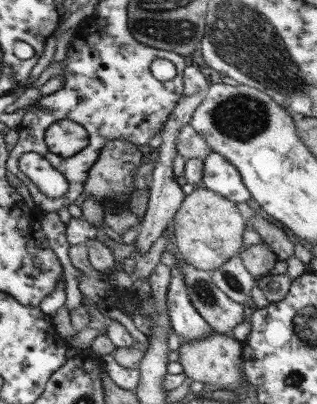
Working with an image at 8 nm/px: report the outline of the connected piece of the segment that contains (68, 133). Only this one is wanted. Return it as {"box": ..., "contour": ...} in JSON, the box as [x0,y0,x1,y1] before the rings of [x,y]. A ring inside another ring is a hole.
{"box":[44,119,88,158],"contour":[[[63,119],[44,130],[44,141],[51,154],[67,158],[86,147],[88,134],[76,122]]]}

